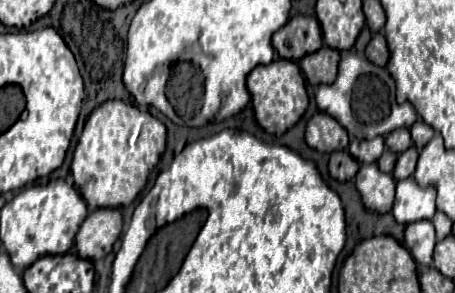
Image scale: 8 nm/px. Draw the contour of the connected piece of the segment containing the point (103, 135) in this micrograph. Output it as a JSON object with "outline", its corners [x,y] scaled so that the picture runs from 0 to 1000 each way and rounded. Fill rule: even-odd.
{"outline":[[[233,345],[211,365],[187,413],[154,570],[163,638],[193,713],[286,700],[347,563],[360,495],[365,433],[330,386],[312,386],[303,365],[273,345]]]}

